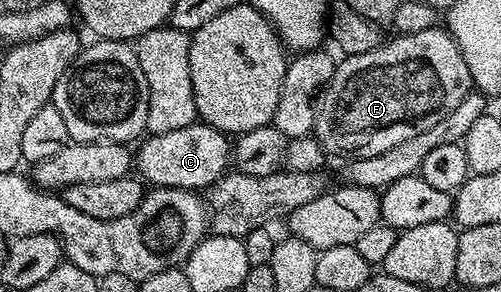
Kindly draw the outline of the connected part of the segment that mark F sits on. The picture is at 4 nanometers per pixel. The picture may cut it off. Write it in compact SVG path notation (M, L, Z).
M436 26L422 34L396 35L394 39L388 44L387 41L380 43L378 48L369 50L369 54L357 54L338 61L313 133L324 153L331 155L332 152L342 158L385 154L385 150L397 146L397 142L405 142L405 138L413 138L413 134L421 134L421 130L429 130L429 126L441 122L445 114L453 114L461 98L472 91L469 66L465 66L465 58L446 27Z

